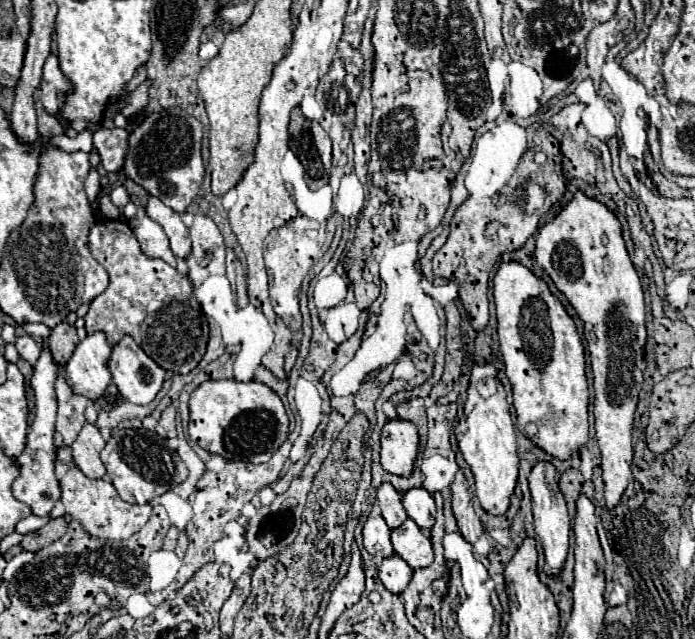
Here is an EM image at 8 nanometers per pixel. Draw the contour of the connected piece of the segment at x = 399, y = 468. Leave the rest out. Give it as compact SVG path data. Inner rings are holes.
M387 420L381 432L381 466L397 476L409 476L417 456L417 426L409 420Z

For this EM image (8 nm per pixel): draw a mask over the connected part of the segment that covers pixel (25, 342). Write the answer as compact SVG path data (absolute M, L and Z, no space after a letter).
M19 336L17 338L17 342L15 342L15 346L17 346L17 352L19 352L19 356L23 358L23 360L27 360L31 366L35 366L35 362L37 362L37 358L39 358L39 354L41 354L41 346L31 338L31 336Z

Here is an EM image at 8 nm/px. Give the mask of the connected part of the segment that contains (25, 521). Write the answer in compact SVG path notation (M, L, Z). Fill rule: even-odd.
M31 514L31 516L27 516L27 518L21 518L21 520L17 522L15 530L17 530L19 534L29 534L29 532L35 532L35 530L43 528L49 520L51 520L49 516L35 516L35 514Z

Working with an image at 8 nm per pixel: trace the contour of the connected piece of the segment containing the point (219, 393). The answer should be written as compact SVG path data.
M219 380L199 384L189 398L189 436L195 444L225 460L267 462L289 434L289 418L279 396L259 382Z

